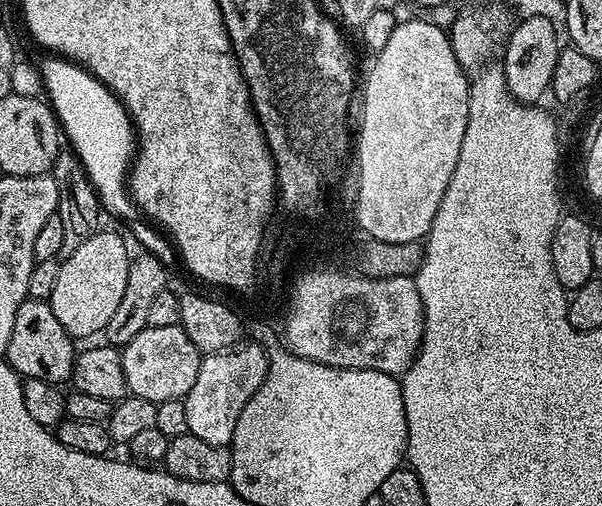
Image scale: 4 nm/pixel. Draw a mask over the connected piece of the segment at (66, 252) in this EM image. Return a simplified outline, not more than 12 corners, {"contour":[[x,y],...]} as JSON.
{"contour":[[70,149],[52,168],[60,253],[28,271],[28,296],[49,300],[62,260],[99,230],[97,190]]}

